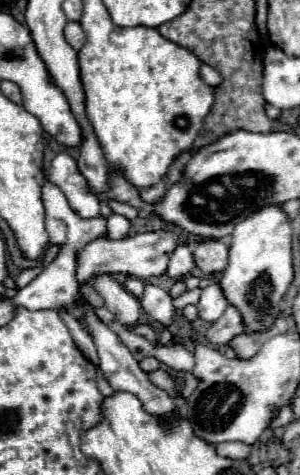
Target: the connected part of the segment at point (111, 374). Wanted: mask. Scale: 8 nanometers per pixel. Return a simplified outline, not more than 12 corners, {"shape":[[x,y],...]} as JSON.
{"shape":[[90,310],[84,314],[104,378],[134,392],[150,414],[176,408],[148,380],[122,340]]}

